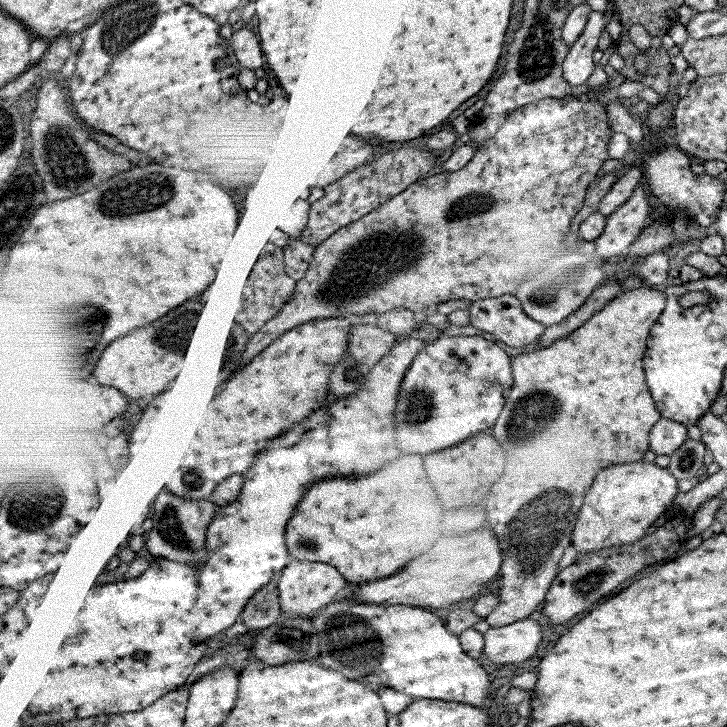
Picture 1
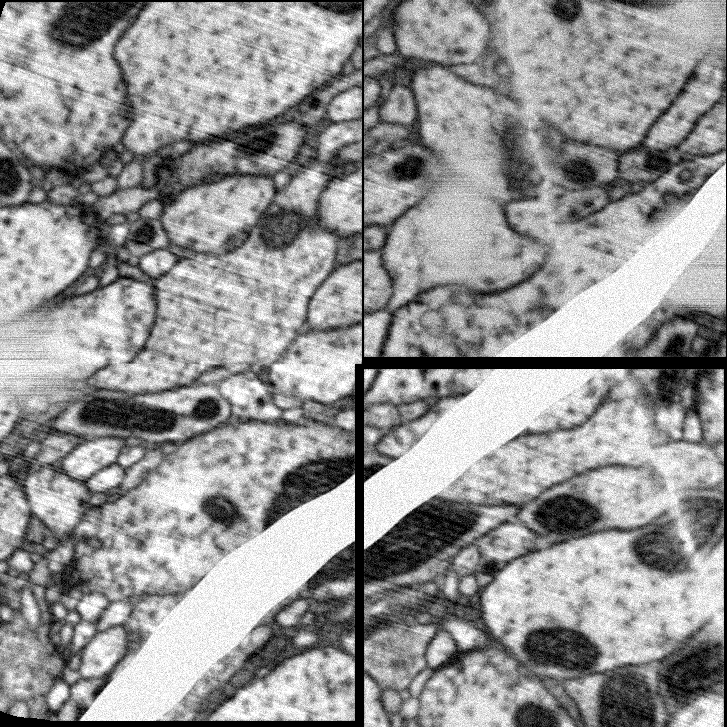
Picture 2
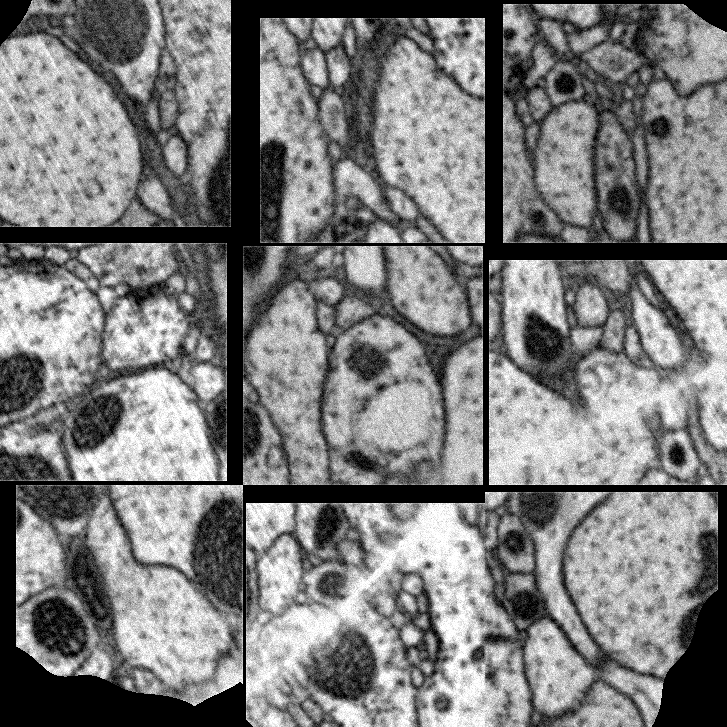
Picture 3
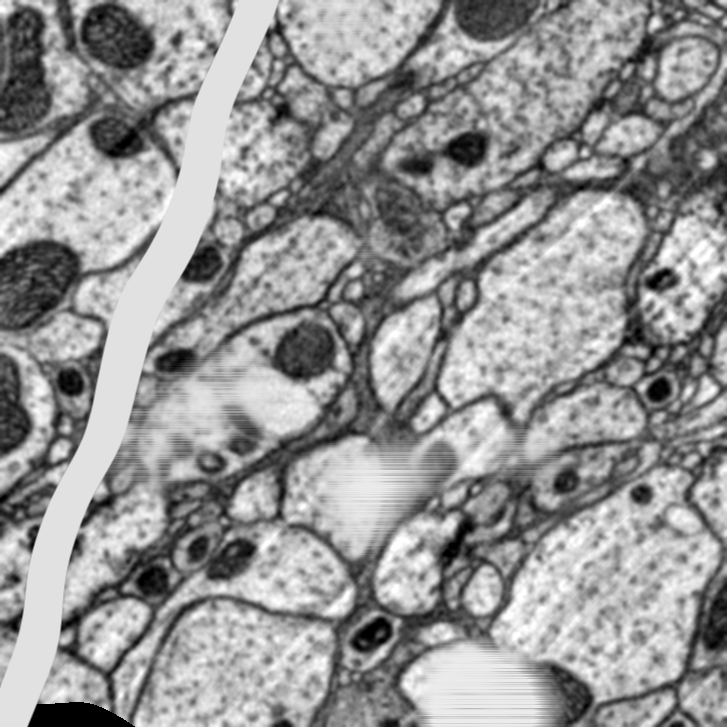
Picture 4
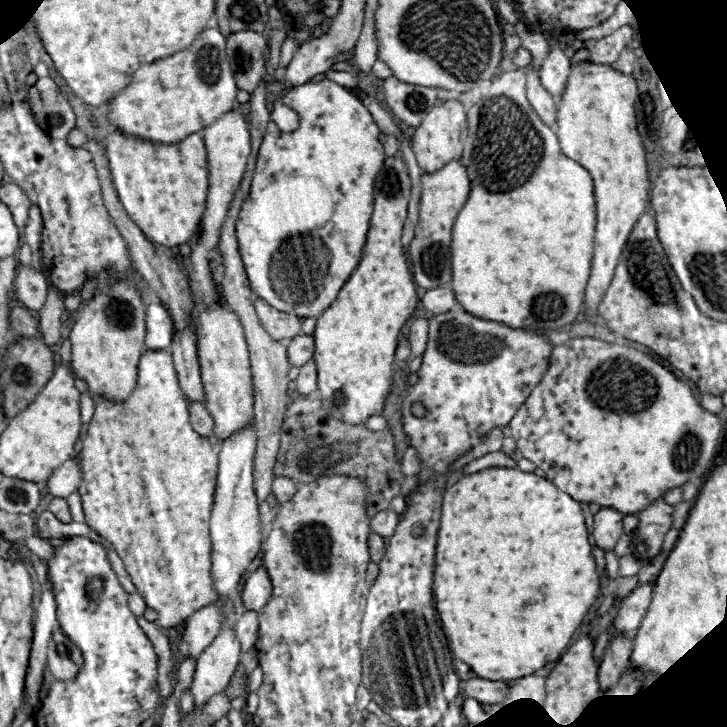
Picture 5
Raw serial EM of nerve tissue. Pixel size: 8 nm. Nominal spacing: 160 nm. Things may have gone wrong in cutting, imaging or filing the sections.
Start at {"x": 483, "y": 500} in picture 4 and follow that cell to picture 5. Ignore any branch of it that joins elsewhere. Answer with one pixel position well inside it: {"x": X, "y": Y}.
{"x": 49, "y": 323}

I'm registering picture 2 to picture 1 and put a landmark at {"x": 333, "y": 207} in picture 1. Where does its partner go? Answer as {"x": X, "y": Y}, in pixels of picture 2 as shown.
{"x": 412, "y": 607}

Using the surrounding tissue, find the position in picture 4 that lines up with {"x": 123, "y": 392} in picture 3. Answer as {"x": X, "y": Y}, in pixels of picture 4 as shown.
{"x": 148, "y": 148}

